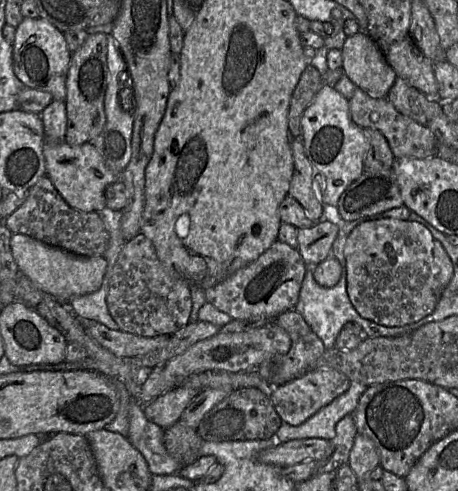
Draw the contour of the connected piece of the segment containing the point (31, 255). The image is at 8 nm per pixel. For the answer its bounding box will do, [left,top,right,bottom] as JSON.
[10,233,107,305]

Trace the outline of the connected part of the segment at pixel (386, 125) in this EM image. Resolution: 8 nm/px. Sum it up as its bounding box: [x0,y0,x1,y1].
[349,86,438,159]

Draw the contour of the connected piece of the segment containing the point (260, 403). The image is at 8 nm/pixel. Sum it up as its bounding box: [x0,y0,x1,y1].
[196,387,282,442]

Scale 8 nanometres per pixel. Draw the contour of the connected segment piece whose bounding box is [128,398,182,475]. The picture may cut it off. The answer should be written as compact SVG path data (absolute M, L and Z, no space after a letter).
M134 398L129 408L128 440L145 458L152 475L170 475L182 468L166 450L164 429L149 421Z

